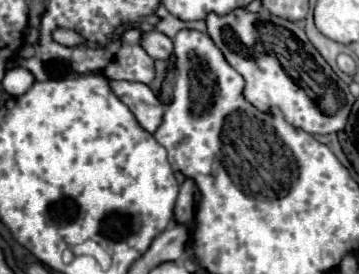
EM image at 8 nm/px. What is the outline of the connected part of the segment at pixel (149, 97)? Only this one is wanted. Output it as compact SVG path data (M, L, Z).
M109 82L109 84L117 94L117 98L129 106L137 122L147 132L153 134L161 126L163 104L157 100L157 96L151 92L149 86L141 82Z

